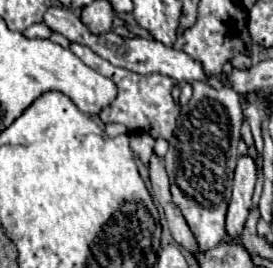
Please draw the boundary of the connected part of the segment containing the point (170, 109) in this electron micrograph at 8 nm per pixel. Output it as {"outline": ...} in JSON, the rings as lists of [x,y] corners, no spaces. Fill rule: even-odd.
{"outline":[[[75,42],[69,46],[69,50],[71,50],[75,56],[79,56],[89,68],[93,68],[93,70],[97,70],[99,74],[111,78],[111,80],[117,84],[117,88],[119,88],[119,94],[117,94],[115,102],[99,114],[99,118],[101,118],[105,124],[117,122],[117,124],[127,126],[129,132],[147,132],[147,134],[151,134],[153,138],[163,136],[163,138],[169,140],[169,138],[173,136],[175,120],[177,120],[179,110],[177,110],[177,106],[175,106],[173,98],[171,98],[171,90],[173,90],[173,86],[181,86],[181,82],[177,82],[177,80],[173,80],[173,78],[169,78],[169,76],[161,76],[161,74],[145,74],[145,76],[143,76],[143,74],[125,70],[125,68],[117,68],[117,66],[109,64],[107,60],[103,60],[101,56],[97,56],[91,48],[81,46],[81,44],[75,44]]]}

